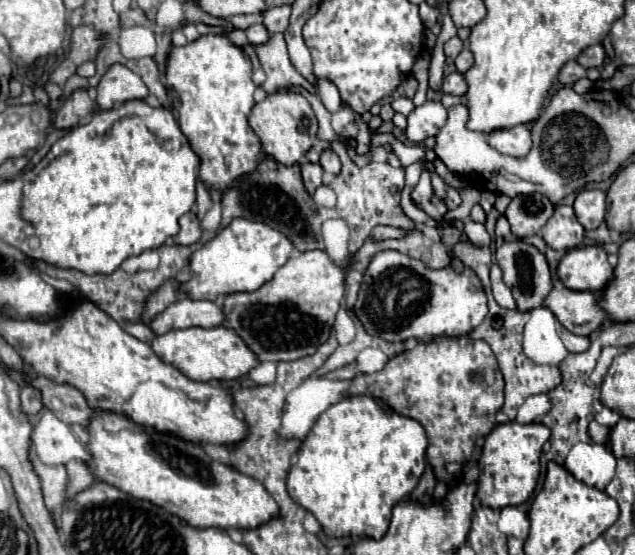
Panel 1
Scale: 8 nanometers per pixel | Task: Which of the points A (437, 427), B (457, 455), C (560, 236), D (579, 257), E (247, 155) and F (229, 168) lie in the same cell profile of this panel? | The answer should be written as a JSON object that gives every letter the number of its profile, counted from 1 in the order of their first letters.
{"A":1,"B":1,"C":2,"D":3,"E":4,"F":4}

